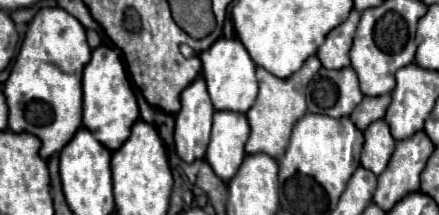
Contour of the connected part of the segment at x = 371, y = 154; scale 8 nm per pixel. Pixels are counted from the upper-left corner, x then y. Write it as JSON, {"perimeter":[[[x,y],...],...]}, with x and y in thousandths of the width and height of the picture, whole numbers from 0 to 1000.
{"perimeter":[[[861,553],[838,581],[829,609],[829,693],[825,693],[825,777],[843,786],[847,805],[866,814],[870,786],[879,786],[888,712],[897,702],[897,637],[888,628],[888,591],[875,553]]]}

